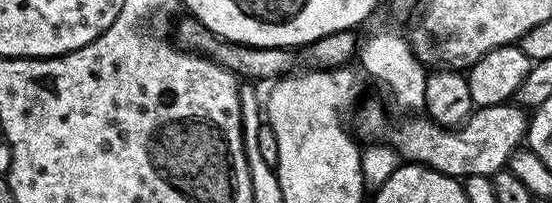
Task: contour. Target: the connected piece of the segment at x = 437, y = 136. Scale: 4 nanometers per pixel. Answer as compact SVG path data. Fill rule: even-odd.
M499 103L489 107L476 107L468 116L466 122L458 127L443 127L432 119L404 119L392 132L386 136L387 142L400 155L401 160L418 163L441 171L444 175L463 177L465 175L493 175L505 170L511 155L520 146L527 136L530 119L527 112L515 103Z

